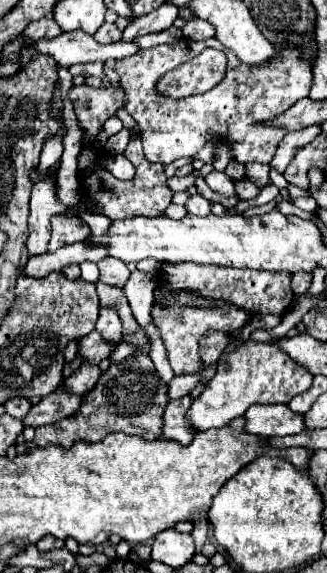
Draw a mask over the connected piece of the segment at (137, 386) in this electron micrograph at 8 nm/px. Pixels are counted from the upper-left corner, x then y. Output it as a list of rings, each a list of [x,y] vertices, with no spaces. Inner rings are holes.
[[[135,354],[121,362],[113,362],[107,372],[101,374],[95,388],[81,400],[79,414],[49,426],[35,428],[35,444],[39,448],[71,448],[73,442],[99,442],[113,432],[123,432],[145,440],[157,440],[161,430],[161,414],[165,412],[167,402],[167,386],[163,384],[151,358],[147,354]]]

